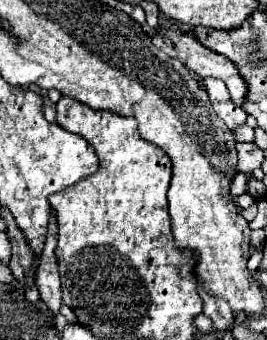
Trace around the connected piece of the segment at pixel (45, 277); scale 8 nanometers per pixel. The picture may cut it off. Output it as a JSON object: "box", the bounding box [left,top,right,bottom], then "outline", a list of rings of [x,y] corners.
{"box":[35,218,61,314],"outline":[[[51,218],[41,262],[37,266],[37,276],[35,276],[35,286],[41,294],[41,300],[47,304],[47,308],[53,314],[59,314],[61,308],[61,284],[59,284],[59,270],[57,270],[57,260],[55,260],[55,246],[57,246],[57,222]]]}

